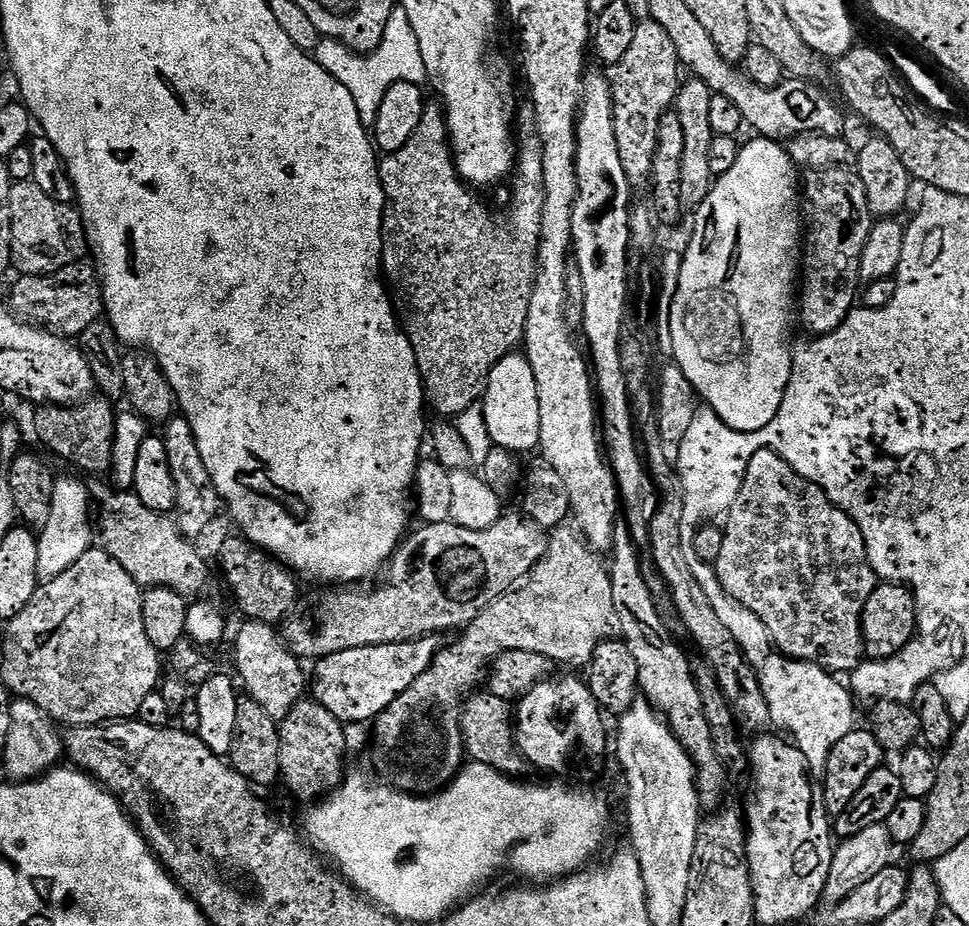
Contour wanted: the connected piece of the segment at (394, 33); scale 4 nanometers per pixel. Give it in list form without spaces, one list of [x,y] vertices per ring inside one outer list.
[[[402,6],[396,7],[390,14],[384,37],[374,51],[357,54],[338,40],[324,38],[314,49],[314,59],[334,79],[342,82],[346,90],[350,90],[350,98],[354,98],[354,106],[358,106],[358,118],[369,130],[375,129],[378,106],[382,106],[382,98],[390,86],[398,82],[423,85],[428,78],[422,62],[422,50],[418,50],[418,38],[414,38],[414,28],[410,26],[410,18],[406,18],[406,10]]]

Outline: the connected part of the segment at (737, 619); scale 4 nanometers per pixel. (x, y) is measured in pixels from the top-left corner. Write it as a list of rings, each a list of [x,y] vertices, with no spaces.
[[[689,559],[688,565],[702,590],[706,590],[706,598],[710,598],[710,606],[714,606],[714,614],[718,614],[718,622],[726,626],[732,639],[739,644],[744,658],[751,661],[752,671],[760,679],[760,689],[768,700],[768,714],[773,725],[785,728],[789,732],[791,743],[804,755],[804,763],[809,769],[822,770],[828,761],[830,750],[846,738],[846,734],[854,731],[852,719],[856,712],[852,709],[854,696],[847,687],[839,684],[833,673],[818,664],[806,664],[799,660],[790,660],[774,647],[766,626],[756,614],[746,606],[742,606],[734,598],[730,598],[722,590],[716,577],[715,567],[711,563]]]

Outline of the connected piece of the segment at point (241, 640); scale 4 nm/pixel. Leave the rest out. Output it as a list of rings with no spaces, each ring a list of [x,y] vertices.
[[[244,622],[241,623],[241,628],[237,630],[236,632],[236,672],[238,675],[240,675],[239,683],[242,685],[244,683],[244,688],[246,691],[247,699],[252,700],[254,703],[260,707],[265,714],[268,715],[268,717],[275,722],[279,722],[281,720],[284,720],[286,718],[286,714],[290,714],[290,710],[293,708],[294,705],[299,702],[299,700],[302,698],[302,692],[300,692],[300,687],[304,684],[304,676],[302,673],[300,673],[300,668],[302,668],[301,661],[297,660],[295,656],[292,655],[291,652],[288,651],[288,648],[285,647],[283,644],[283,641],[280,639],[280,635],[277,632],[277,629],[273,627],[271,624],[258,624],[255,622]]]

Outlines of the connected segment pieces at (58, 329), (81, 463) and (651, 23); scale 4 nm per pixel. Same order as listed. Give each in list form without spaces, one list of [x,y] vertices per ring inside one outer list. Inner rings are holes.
[[[77,262],[66,269],[68,284],[59,284],[52,276],[21,275],[12,288],[11,311],[21,320],[52,332],[55,336],[77,338],[102,316],[100,281],[91,263]]]
[[[89,398],[79,404],[46,404],[35,409],[36,411],[36,436],[56,456],[61,456],[68,464],[81,468],[84,472],[107,473],[112,459],[112,438],[116,425],[117,409],[112,409],[107,399]]]
[[[651,18],[639,21],[634,39],[630,41],[630,50],[622,54],[622,62],[618,62],[610,72],[614,134],[629,185],[649,183],[656,131],[662,117],[673,107],[676,91],[682,83],[679,72],[682,72],[682,65],[670,36]]]

